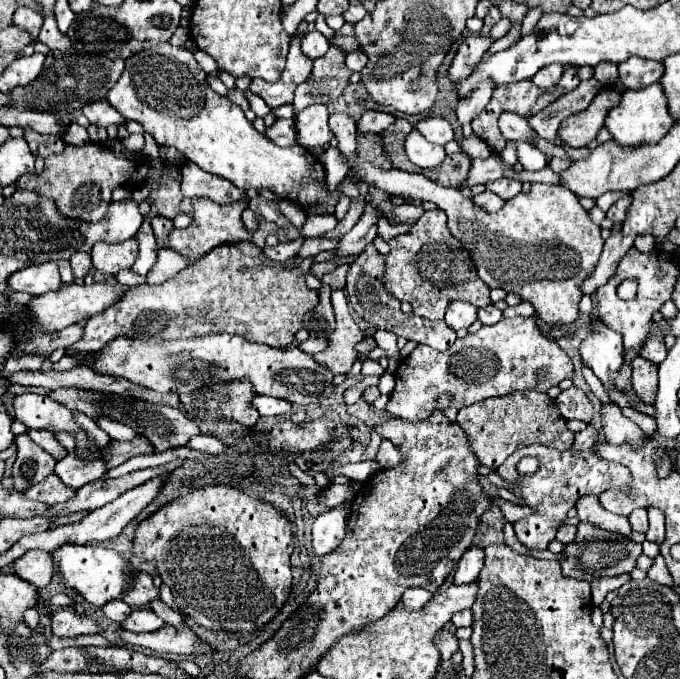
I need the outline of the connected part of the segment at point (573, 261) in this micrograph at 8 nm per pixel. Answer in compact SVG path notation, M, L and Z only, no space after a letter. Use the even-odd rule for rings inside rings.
M362 158L346 162L356 170L356 178L368 186L376 186L406 200L430 200L444 210L448 214L450 232L466 246L478 276L490 288L504 288L506 292L520 294L522 300L536 308L536 316L548 326L572 324L578 318L578 302L582 298L578 282L594 270L604 240L600 236L600 226L590 222L586 210L578 204L578 196L566 190L566 186L532 184L528 194L520 192L508 200L502 210L490 214L462 196L460 188L444 188L430 182L424 174L410 174L394 168L382 170Z

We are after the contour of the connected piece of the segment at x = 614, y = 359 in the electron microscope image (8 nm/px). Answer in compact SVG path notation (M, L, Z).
M592 324L590 336L580 344L580 354L602 384L616 390L610 384L610 372L619 372L622 366L622 336L604 324Z

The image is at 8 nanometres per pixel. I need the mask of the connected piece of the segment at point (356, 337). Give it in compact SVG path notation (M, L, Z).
M342 290L332 292L332 306L336 312L336 328L330 334L330 346L320 354L314 354L314 358L322 362L322 366L328 366L334 374L348 374L358 356L354 346L362 340L362 336L348 312Z

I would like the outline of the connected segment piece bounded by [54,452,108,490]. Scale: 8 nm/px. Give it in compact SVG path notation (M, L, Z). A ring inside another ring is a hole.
M72 452L66 454L66 458L62 458L56 464L54 474L70 488L82 488L88 482L100 480L106 474L106 464L102 460L80 460L76 458Z

